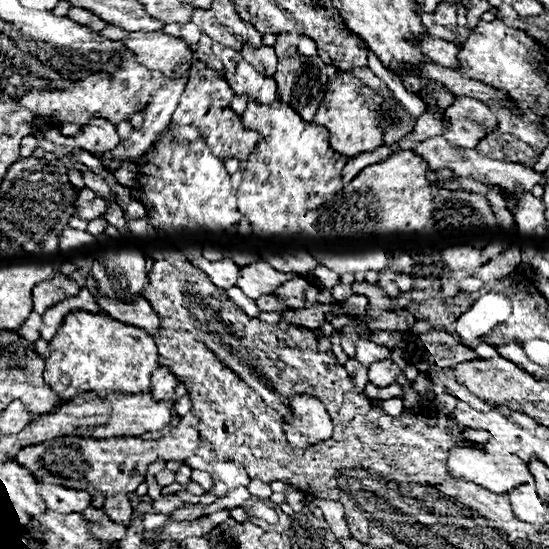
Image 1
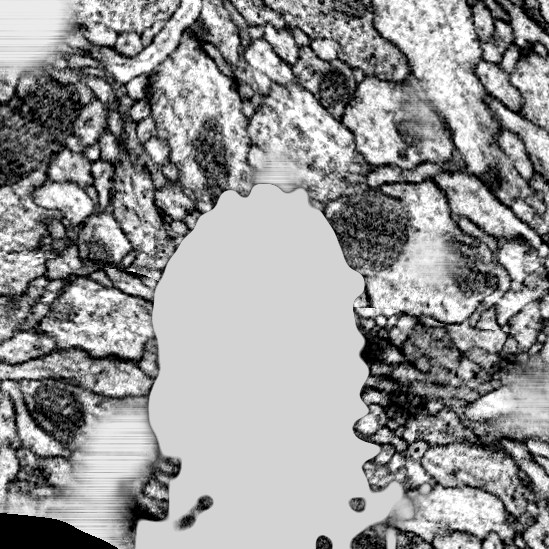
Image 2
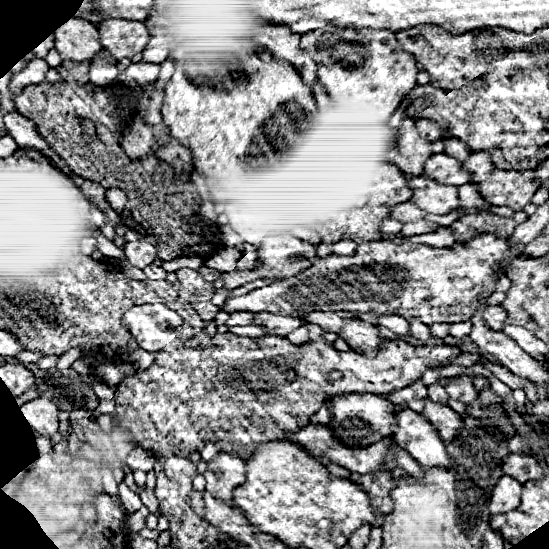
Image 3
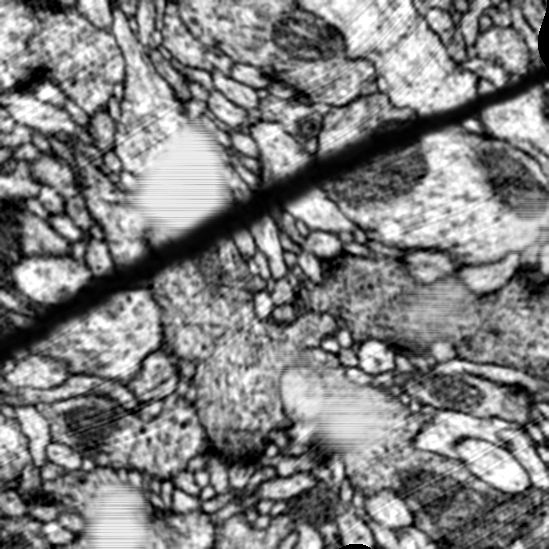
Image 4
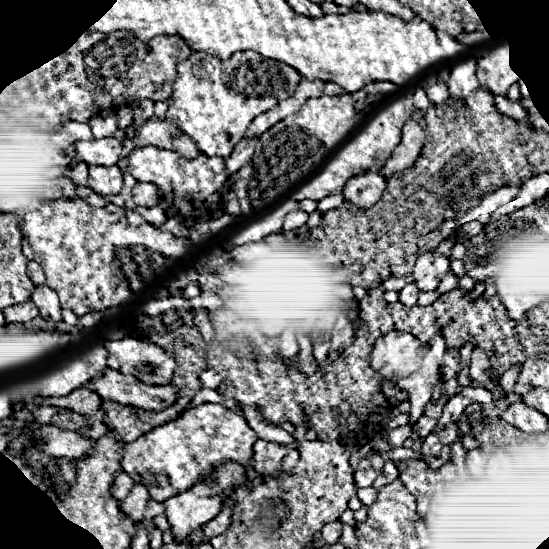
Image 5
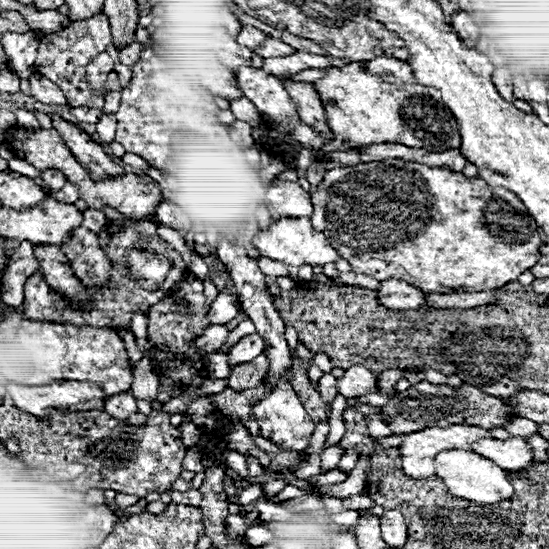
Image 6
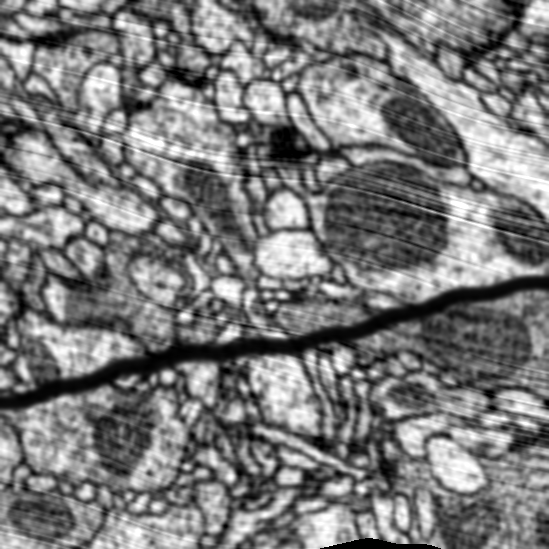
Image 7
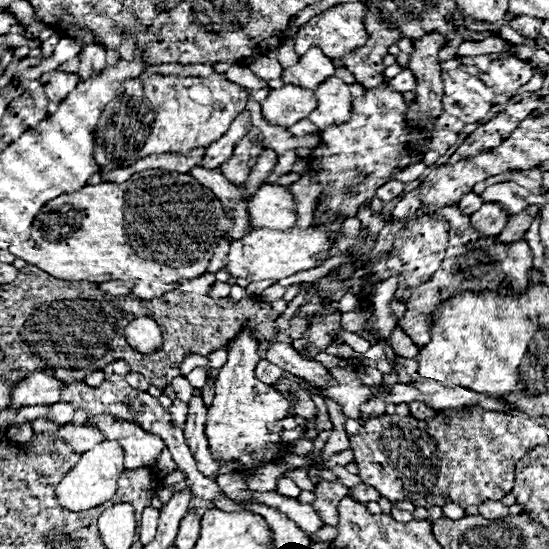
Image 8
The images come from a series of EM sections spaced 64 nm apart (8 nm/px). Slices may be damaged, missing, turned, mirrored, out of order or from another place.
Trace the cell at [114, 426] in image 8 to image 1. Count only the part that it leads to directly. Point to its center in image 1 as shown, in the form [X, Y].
[497, 467]

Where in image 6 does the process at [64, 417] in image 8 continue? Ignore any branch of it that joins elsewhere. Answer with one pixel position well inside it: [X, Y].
[519, 427]

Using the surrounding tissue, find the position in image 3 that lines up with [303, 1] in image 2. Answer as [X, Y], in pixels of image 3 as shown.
[484, 124]

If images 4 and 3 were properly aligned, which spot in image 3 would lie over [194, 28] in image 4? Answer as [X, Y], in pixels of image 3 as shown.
[515, 161]

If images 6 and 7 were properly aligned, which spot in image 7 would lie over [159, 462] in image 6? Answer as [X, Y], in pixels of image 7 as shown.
[159, 452]

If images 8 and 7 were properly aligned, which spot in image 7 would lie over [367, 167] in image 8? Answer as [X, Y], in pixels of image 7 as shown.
[197, 177]

